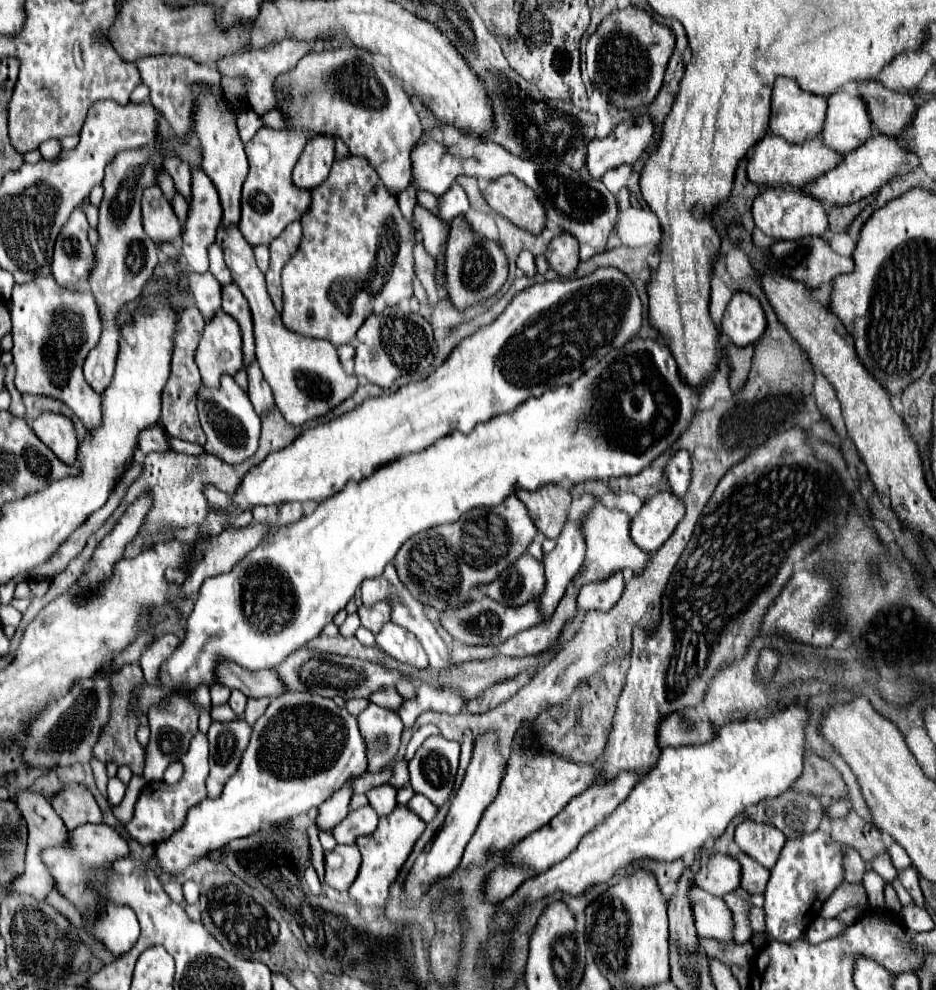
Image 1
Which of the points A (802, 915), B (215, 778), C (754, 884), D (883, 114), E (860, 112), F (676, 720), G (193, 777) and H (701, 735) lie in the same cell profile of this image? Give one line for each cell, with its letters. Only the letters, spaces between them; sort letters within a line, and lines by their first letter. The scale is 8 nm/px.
A
B
C
D
E
F H
G

